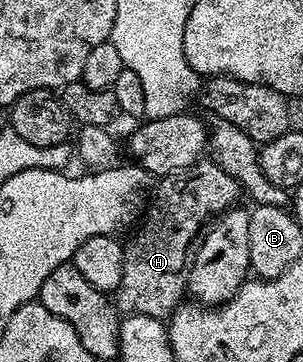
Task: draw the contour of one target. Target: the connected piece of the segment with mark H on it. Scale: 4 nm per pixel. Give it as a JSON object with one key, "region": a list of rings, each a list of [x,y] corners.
{"region":[[[199,161],[188,165],[188,169],[161,176],[144,218],[133,232],[134,240],[127,242],[122,252],[124,265],[116,292],[119,312],[169,320],[187,294],[186,282],[208,224],[235,206],[238,195],[237,180],[211,161]]]}

